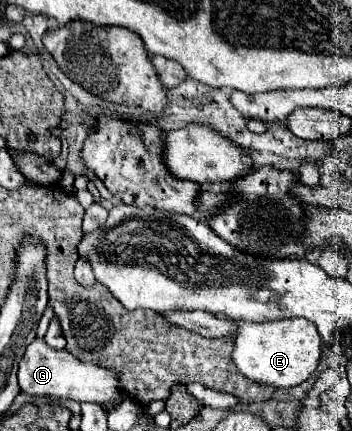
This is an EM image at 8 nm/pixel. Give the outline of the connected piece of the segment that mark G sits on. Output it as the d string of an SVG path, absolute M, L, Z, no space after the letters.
M43 339L33 341L27 349L25 355L19 363L19 389L21 393L27 393L31 397L45 397L49 401L57 399L57 401L93 401L99 405L117 405L121 403L125 397L119 389L119 381L117 381L117 373L113 369L103 369L99 365L91 365L91 363L81 363L77 357L71 357L71 353L63 351L55 351L51 347L47 347L47 343Z

